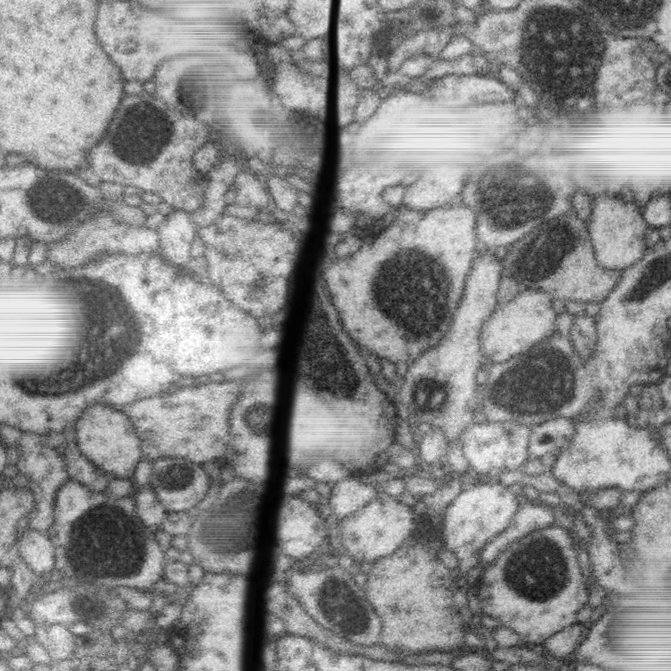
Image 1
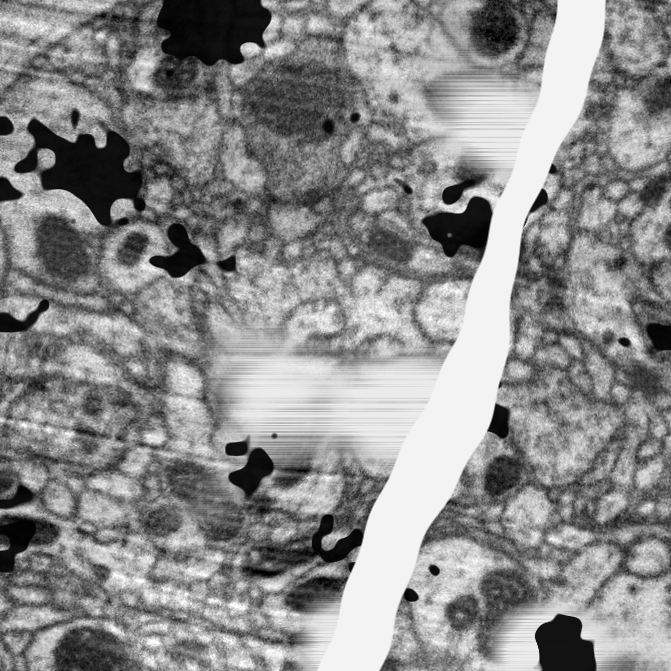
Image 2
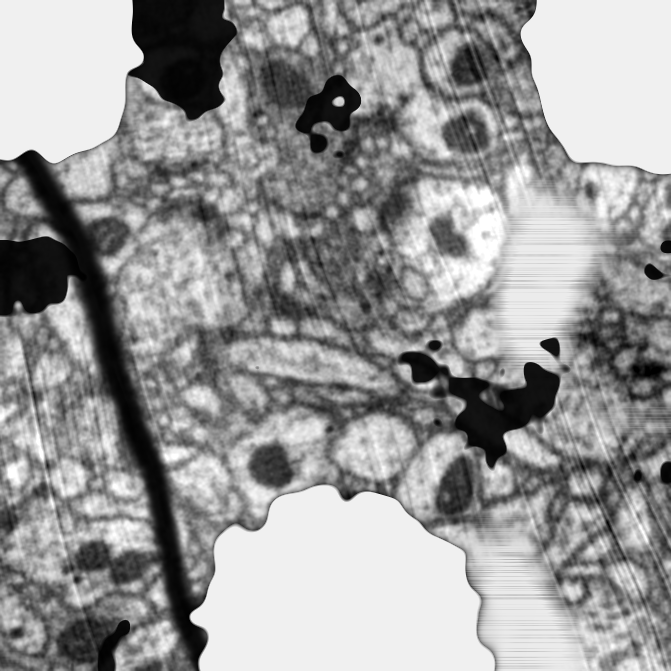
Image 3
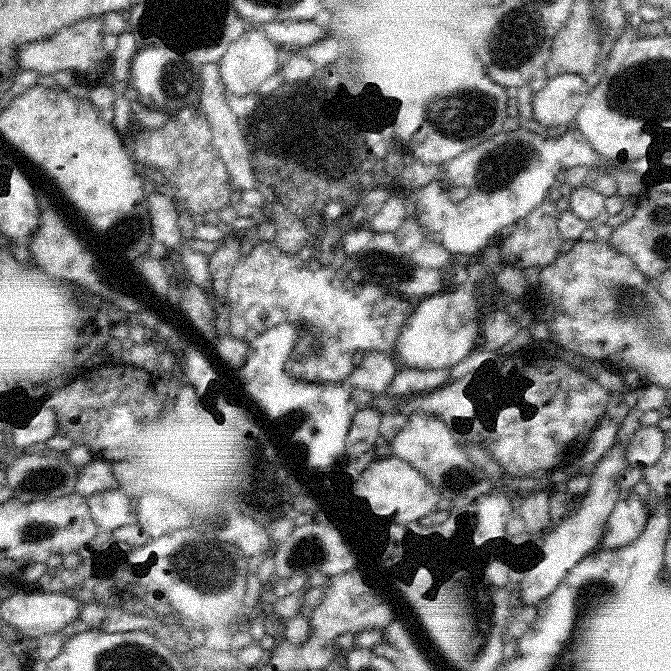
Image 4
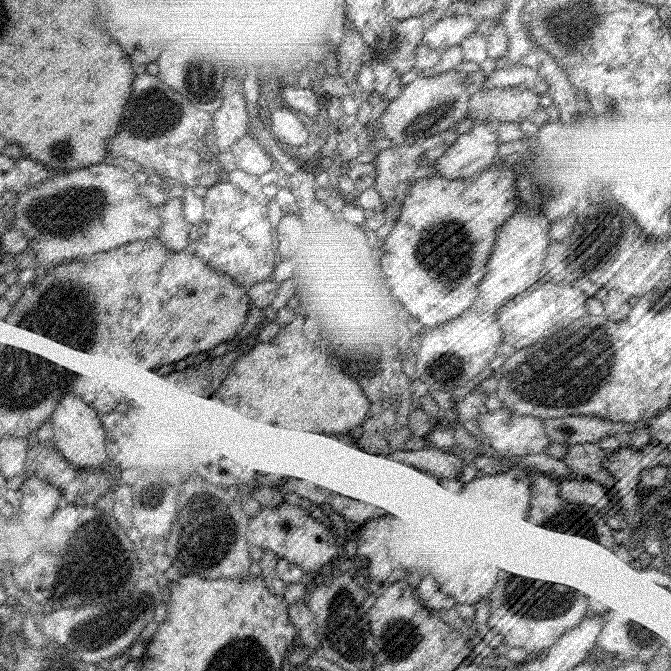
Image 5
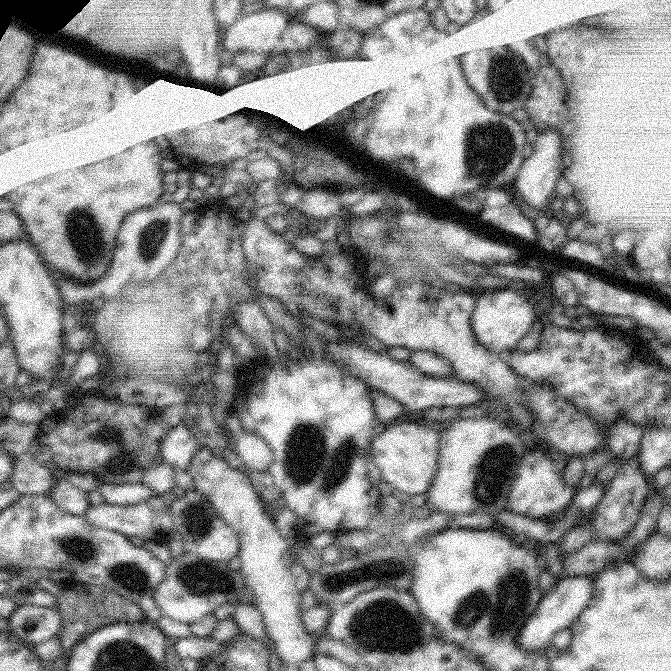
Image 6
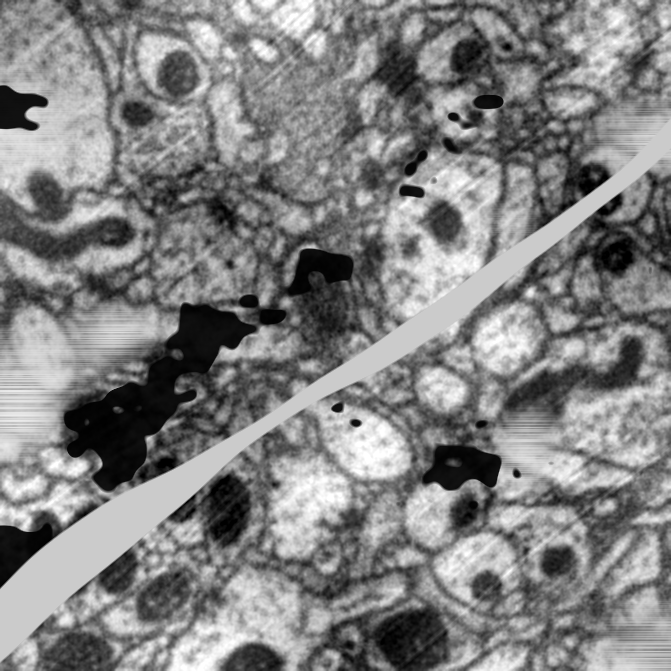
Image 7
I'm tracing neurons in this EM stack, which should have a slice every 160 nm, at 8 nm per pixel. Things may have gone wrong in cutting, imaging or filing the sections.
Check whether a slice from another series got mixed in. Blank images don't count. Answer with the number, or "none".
none

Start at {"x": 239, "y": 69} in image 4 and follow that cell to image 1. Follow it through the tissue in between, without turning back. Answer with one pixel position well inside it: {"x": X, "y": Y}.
{"x": 319, "y": 3}

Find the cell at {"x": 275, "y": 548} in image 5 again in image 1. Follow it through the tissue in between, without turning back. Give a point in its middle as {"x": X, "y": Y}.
{"x": 296, "y": 524}

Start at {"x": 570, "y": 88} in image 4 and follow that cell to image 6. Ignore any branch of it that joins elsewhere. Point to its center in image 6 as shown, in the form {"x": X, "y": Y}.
{"x": 538, "y": 179}

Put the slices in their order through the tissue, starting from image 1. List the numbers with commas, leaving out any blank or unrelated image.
1, 5, 7, 3, 6, 2, 4

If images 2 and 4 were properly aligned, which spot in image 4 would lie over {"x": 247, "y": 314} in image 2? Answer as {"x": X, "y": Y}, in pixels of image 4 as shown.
{"x": 238, "y": 324}

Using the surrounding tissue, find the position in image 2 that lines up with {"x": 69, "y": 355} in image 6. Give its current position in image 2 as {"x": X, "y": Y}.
{"x": 38, "y": 334}

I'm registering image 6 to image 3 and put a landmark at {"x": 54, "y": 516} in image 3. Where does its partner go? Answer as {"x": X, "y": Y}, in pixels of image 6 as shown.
{"x": 37, "y": 518}

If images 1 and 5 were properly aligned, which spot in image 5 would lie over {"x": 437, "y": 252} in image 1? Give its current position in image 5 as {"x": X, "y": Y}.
{"x": 464, "y": 233}

